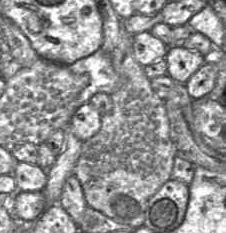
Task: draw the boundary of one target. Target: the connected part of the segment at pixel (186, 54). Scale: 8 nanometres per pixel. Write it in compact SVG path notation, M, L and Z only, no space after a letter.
M169 47L165 57L168 66L167 75L180 83L186 83L204 64L204 57L199 51L185 47Z

